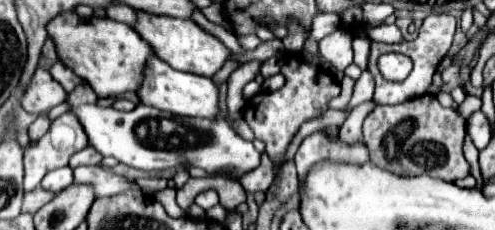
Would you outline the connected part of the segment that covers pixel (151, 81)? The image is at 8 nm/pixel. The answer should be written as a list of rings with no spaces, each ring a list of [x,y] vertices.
[[[151,57],[147,61],[147,67],[143,69],[143,83],[139,85],[137,95],[143,105],[151,105],[151,107],[169,111],[173,115],[209,117],[209,119],[219,117],[219,89],[217,89],[217,85],[207,77],[175,71],[159,57]]]

